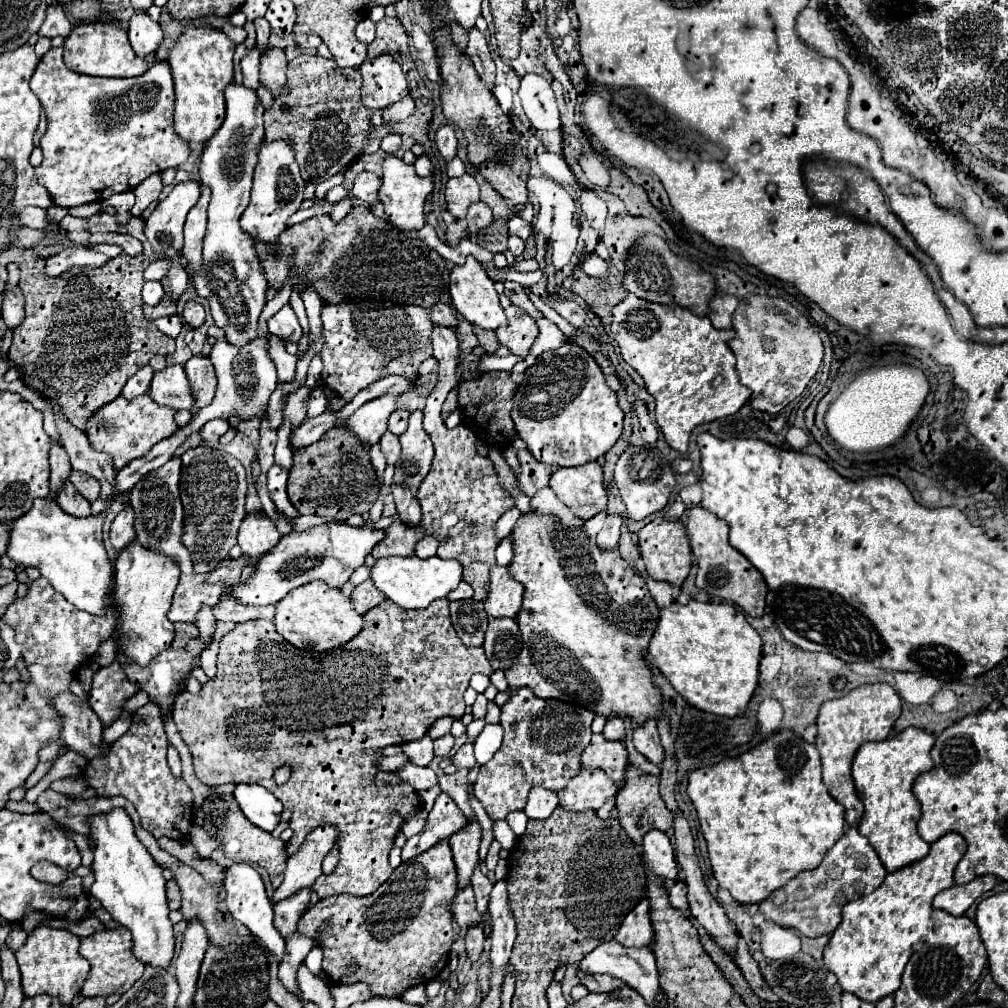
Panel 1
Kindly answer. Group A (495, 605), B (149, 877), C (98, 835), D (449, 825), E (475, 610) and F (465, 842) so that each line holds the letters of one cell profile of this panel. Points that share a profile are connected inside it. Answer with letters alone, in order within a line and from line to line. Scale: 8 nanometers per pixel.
A
B C
D
E
F

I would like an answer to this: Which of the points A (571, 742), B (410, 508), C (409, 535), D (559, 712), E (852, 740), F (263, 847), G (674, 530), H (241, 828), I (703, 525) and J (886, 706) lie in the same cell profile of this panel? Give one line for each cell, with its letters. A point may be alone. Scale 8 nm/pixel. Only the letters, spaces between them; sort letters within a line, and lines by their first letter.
A D
B
C
E J
F H
G
I

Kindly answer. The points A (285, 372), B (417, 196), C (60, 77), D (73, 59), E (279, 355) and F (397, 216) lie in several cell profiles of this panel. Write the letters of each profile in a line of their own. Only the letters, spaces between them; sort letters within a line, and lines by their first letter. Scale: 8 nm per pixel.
A E
B F
C
D

